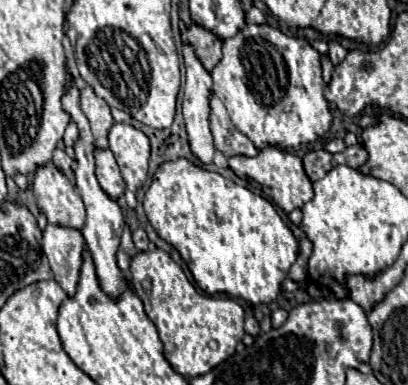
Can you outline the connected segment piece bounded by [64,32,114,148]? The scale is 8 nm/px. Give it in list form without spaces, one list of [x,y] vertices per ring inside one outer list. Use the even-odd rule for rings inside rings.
[[[66,32],[64,36],[64,49],[66,50],[67,65],[80,90],[80,108],[86,114],[86,118],[90,120],[94,142],[96,142],[98,148],[106,148],[108,146],[108,130],[114,124],[114,120],[110,116],[110,106],[102,98],[98,98],[94,94],[94,90],[82,80]]]

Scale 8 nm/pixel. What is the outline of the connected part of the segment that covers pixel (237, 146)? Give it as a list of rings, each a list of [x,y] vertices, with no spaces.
[[[210,94],[210,130],[214,136],[214,146],[220,150],[226,158],[234,154],[244,156],[256,156],[258,150],[252,144],[248,136],[244,136],[230,120],[224,104],[220,98]]]

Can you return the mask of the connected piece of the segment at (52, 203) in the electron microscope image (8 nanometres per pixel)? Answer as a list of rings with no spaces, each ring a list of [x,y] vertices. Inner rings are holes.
[[[40,164],[32,186],[38,208],[46,214],[50,224],[82,228],[84,202],[76,192],[76,186],[54,164]]]

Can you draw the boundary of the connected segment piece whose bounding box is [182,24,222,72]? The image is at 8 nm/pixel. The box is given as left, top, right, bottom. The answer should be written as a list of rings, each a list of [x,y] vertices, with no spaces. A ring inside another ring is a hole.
[[[192,24],[182,32],[182,42],[194,48],[196,58],[208,72],[212,72],[222,58],[222,40],[198,24]]]

